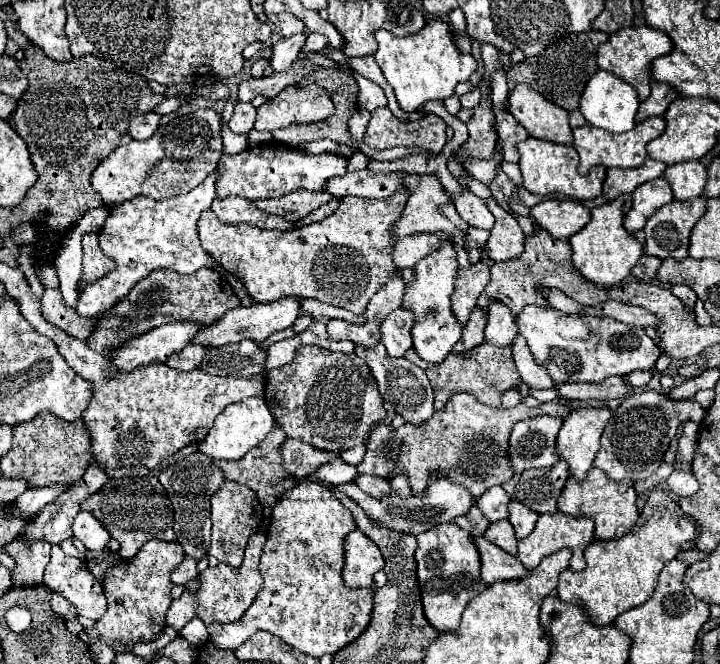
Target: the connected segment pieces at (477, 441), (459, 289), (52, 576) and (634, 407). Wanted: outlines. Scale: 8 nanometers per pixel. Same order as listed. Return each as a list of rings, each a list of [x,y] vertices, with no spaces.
[[[468,392],[454,394],[444,410],[436,410],[432,418],[420,426],[404,424],[400,428],[392,428],[388,424],[378,424],[368,436],[366,458],[358,464],[358,472],[386,480],[406,474],[412,494],[416,496],[426,490],[430,476],[446,476],[454,484],[470,490],[474,498],[480,498],[488,488],[500,486],[514,476],[506,448],[512,426],[518,420],[540,414],[560,414],[560,418],[566,418],[572,408],[562,402],[564,400],[556,398],[540,408],[530,408],[526,404],[518,404],[514,408],[490,408]]]
[[[482,262],[466,270],[458,268],[452,292],[452,314],[462,326],[468,322],[468,316],[488,282],[490,282],[490,268]]]
[[[52,546],[52,558],[44,572],[44,586],[64,596],[84,618],[98,620],[106,611],[102,584],[92,582],[86,562],[66,556],[60,546]]]
[[[644,390],[628,396],[618,410],[612,414],[608,426],[602,434],[602,448],[594,460],[594,466],[604,470],[610,480],[644,480],[652,476],[662,460],[662,454],[668,450],[670,440],[676,436],[676,430],[648,430],[648,420],[702,420],[702,406],[696,400],[672,400],[666,394]]]

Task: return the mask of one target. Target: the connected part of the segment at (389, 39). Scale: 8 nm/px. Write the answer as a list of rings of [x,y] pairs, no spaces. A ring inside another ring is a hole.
[[[438,18],[428,20],[420,32],[406,38],[398,38],[386,30],[378,30],[374,36],[378,40],[374,58],[388,84],[394,88],[396,100],[404,112],[414,112],[428,100],[444,100],[452,96],[456,84],[468,80],[476,70],[474,56],[462,54],[456,48],[450,26]]]

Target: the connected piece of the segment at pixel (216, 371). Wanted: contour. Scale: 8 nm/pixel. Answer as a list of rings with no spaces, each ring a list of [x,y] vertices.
[[[244,340],[240,344],[224,344],[220,348],[206,348],[206,354],[198,366],[198,370],[214,374],[214,376],[240,376],[240,378],[250,378],[252,374],[262,374],[264,368],[264,356],[266,350],[260,350],[256,342]]]

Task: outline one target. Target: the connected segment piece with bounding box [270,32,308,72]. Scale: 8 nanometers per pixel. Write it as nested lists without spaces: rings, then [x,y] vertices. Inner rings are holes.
[[[300,32],[300,34],[294,34],[290,38],[280,40],[274,46],[274,56],[270,60],[274,72],[284,72],[298,58],[298,52],[302,50],[302,46],[306,42],[306,36],[308,36],[308,32]]]

